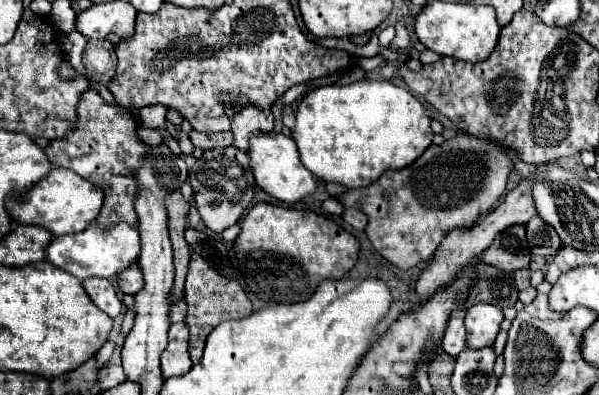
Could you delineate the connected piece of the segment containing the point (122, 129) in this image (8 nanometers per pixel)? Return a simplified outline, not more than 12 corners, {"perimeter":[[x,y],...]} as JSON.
{"perimeter":[[94,89],[50,163],[104,189],[96,221],[136,223],[132,197],[146,145],[128,109]]}

